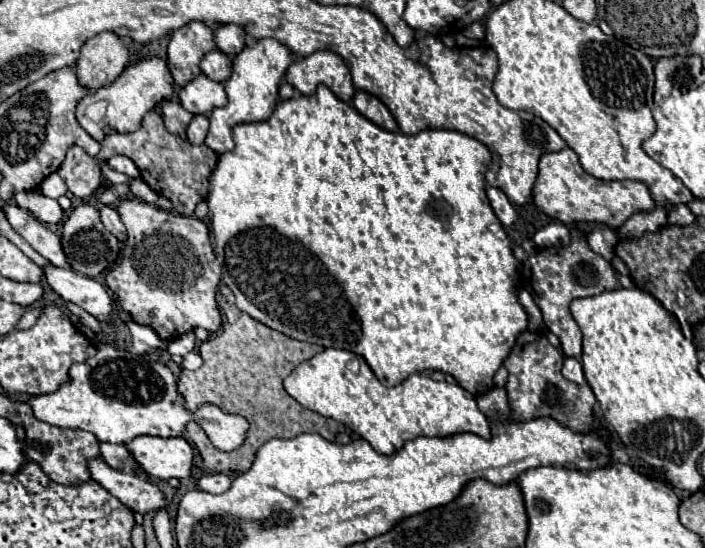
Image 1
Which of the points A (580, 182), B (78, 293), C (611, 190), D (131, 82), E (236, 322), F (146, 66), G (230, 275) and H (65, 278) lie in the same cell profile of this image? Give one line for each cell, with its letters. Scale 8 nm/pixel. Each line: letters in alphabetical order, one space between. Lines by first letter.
A C
B H
D F
E
G

